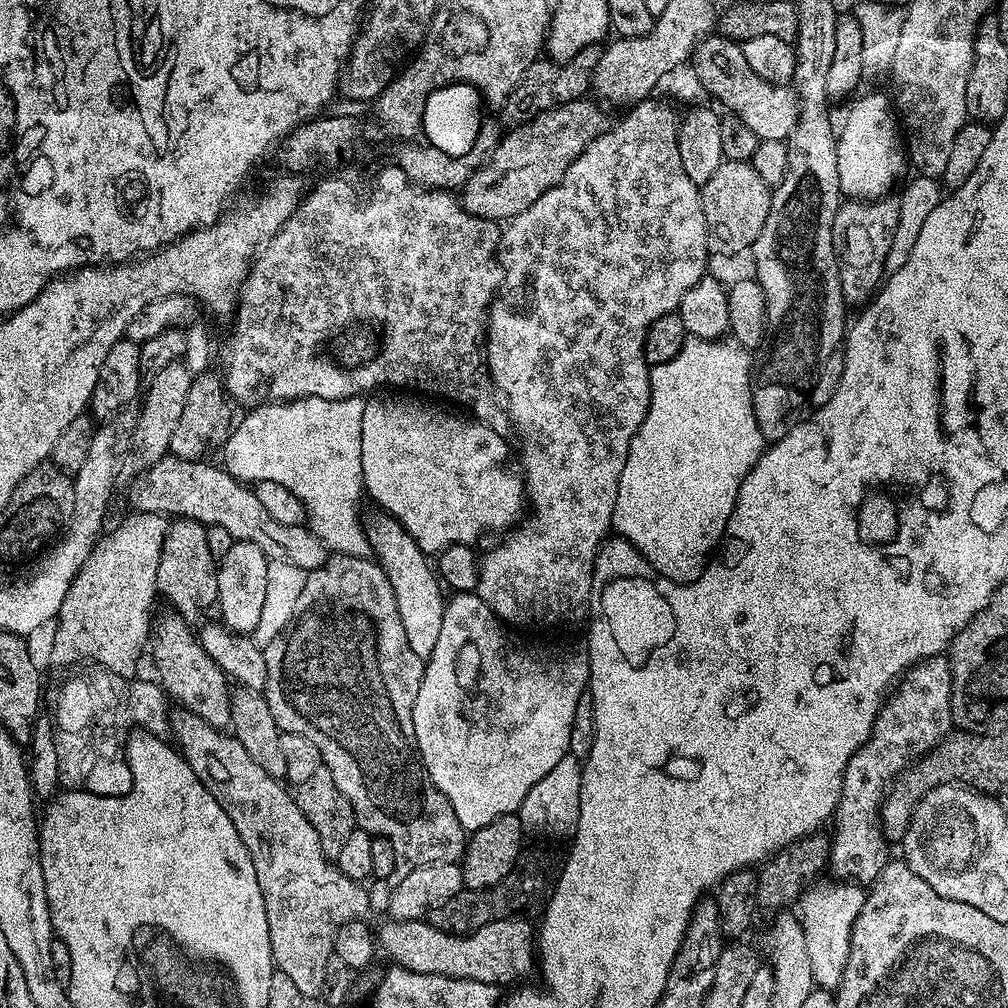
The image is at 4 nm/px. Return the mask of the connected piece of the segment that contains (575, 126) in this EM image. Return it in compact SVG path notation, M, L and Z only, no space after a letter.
M590 98L571 100L543 111L542 114L536 115L530 122L523 123L520 127L509 129L501 137L499 146L492 152L490 159L473 172L471 178L460 190L463 208L475 217L493 222L512 219L522 210L528 209L542 193L561 183L566 170L584 152L590 141L597 140L602 133L611 128L611 119L608 120L603 110L606 111L597 101Z

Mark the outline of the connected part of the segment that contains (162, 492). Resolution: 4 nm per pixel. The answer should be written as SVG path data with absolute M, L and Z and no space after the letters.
M167 454L155 465L141 475L132 496L136 499L136 512L159 512L163 514L190 514L198 523L214 527L224 527L233 541L245 540L256 544L258 550L268 557L269 561L288 563L300 567L306 573L321 568L328 559L329 549L314 533L311 527L282 526L258 502L255 491L247 483L234 479L228 469L216 464L203 464L203 459L181 460L180 457Z

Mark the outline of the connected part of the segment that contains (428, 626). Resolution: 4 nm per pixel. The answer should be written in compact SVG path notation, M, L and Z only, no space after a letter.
M387 514L376 515L380 516L374 517L372 521L369 519L366 524L368 541L372 547L371 555L378 561L380 569L388 575L388 581L394 590L394 602L398 602L398 618L402 618L402 630L406 630L406 642L410 642L414 654L427 658L430 654L434 654L434 646L438 643L438 633L442 630L446 596L440 593L441 581L429 557L416 545L414 538L410 538L407 530Z

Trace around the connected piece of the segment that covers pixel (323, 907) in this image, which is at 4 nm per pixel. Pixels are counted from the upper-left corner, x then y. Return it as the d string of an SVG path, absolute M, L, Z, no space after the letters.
M177 707L175 711L171 713L170 716L171 723L171 735L176 735L175 743L178 745L179 751L182 753L183 758L188 765L194 770L194 774L198 780L201 780L202 783L206 786L206 790L210 790L210 794L214 794L214 798L218 802L218 806L222 806L222 810L226 810L226 806L230 804L232 806L232 812L236 814L238 812L238 822L240 818L254 818L254 814L250 816L248 812L248 798L250 802L258 806L266 806L268 810L270 808L276 808L276 828L272 830L270 828L270 814L268 814L268 830L256 830L250 828L250 832L243 832L242 834L248 834L248 836L268 836L268 842L264 844L250 844L250 862L254 862L254 874L258 878L258 890L262 890L262 902L266 906L266 926L270 926L270 950L272 951L272 963L274 965L275 971L286 974L294 982L294 986L298 986L298 990L304 997L312 998L312 996L319 997L323 990L323 968L324 963L327 960L327 956L334 952L334 945L336 943L336 932L341 928L342 925L348 924L351 920L358 920L364 917L367 917L368 910L370 911L370 897L369 889L365 887L363 883L357 882L353 877L342 874L342 870L335 864L329 857L325 856L324 851L322 850L322 842L318 842L318 830L314 830L314 826L310 826L310 822L306 818L306 814L302 814L302 810L296 804L295 795L277 777L266 774L266 770L262 770L262 766L258 766L258 762L254 762L254 758L250 758L250 754L246 754L246 750L243 746L236 741L235 735L229 734L227 731L215 728L210 726L210 722L206 722L202 718L198 718L198 714L193 712L188 712L182 707Z

